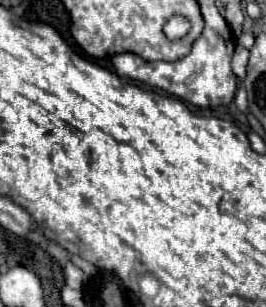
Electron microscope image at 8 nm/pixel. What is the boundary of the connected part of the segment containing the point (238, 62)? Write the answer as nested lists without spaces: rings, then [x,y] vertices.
[[[236,47],[232,58],[232,71],[240,81],[246,77],[246,67],[249,59],[249,51],[243,47]]]

